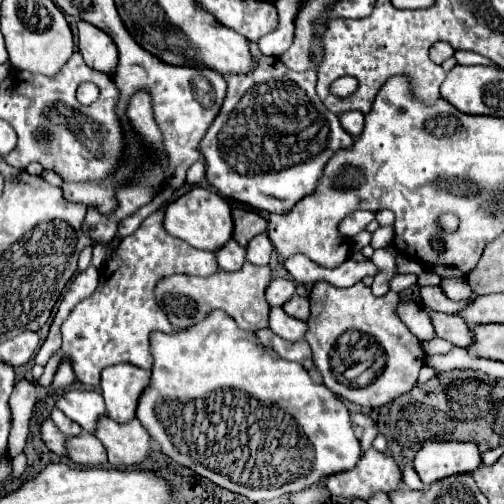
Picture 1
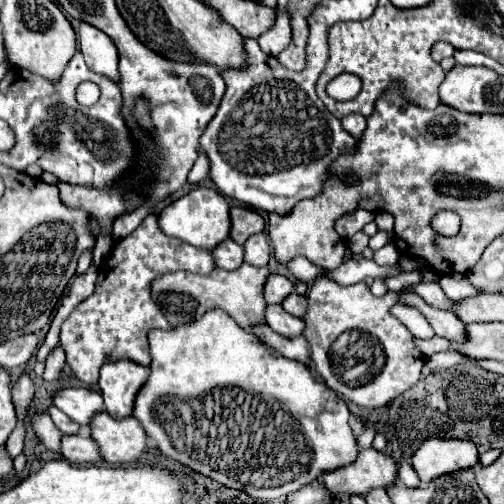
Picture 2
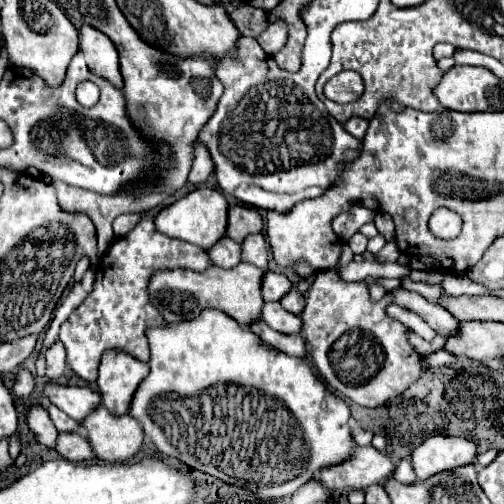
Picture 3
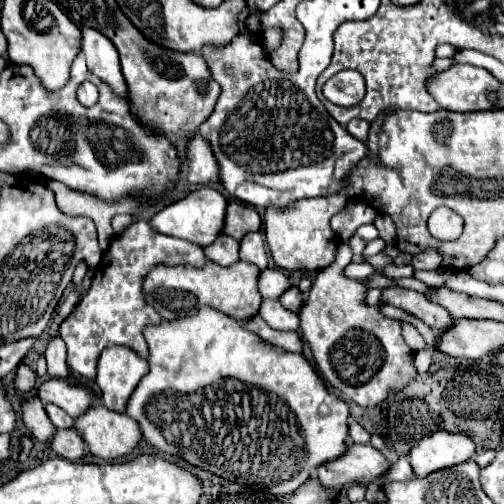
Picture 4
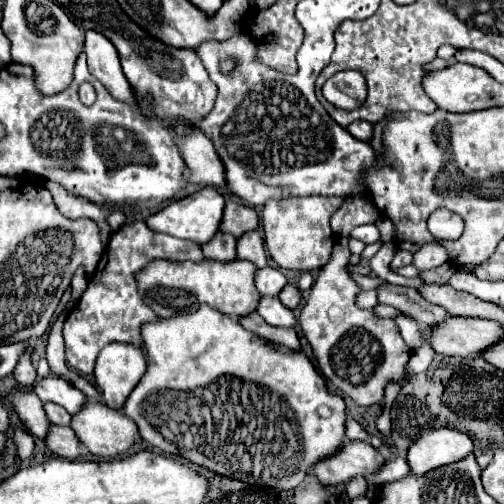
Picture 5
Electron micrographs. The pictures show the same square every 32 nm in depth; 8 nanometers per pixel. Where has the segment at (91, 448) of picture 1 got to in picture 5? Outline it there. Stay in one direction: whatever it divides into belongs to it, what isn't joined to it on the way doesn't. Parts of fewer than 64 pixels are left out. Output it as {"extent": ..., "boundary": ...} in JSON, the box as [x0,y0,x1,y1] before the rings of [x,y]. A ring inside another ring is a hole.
{"extent":[44,424,80,460],"boundary":[[[50,424],[50,430],[48,430],[48,436],[44,438],[44,442],[54,454],[58,454],[62,458],[74,460],[80,454],[80,442],[74,436],[74,430],[70,426]]]}

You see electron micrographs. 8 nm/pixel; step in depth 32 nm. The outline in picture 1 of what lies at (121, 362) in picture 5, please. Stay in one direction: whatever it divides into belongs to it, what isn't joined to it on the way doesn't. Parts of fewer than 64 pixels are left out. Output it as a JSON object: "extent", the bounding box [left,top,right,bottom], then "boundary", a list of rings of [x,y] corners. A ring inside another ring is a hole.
{"extent":[100,364,150,422],"boundary":[[[116,364],[104,368],[100,378],[102,396],[106,400],[106,414],[116,422],[134,418],[138,398],[150,382],[150,372],[134,364]]]}

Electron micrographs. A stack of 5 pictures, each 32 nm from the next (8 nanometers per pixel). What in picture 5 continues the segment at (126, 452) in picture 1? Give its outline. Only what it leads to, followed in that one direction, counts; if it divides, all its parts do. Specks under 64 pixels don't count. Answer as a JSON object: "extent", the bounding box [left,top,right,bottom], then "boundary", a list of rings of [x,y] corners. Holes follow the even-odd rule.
{"extent":[70,402,138,458],"boundary":[[[86,402],[84,410],[72,416],[70,428],[92,454],[104,458],[126,452],[138,434],[136,424],[128,416],[94,402]]]}

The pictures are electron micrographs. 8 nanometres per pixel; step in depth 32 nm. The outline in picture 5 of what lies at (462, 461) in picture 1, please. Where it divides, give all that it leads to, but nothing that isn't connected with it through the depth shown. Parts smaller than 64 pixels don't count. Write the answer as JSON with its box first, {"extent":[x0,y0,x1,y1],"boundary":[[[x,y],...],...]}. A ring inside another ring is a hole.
{"extent":[406,428,474,476],"boundary":[[[438,428],[422,434],[406,454],[408,466],[416,476],[426,474],[432,468],[440,468],[466,458],[474,450],[468,434],[450,428]]]}

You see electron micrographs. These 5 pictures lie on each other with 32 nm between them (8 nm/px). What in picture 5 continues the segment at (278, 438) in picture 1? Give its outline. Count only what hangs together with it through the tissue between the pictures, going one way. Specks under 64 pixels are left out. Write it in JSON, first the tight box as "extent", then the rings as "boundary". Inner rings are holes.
{"extent":[122,304,344,490],"boundary":[[[202,304],[192,314],[142,324],[142,340],[148,368],[140,384],[132,390],[132,396],[128,396],[128,404],[124,404],[122,412],[136,422],[144,442],[164,454],[184,456],[208,470],[246,484],[292,490],[304,480],[308,468],[336,452],[344,442],[344,400],[330,394],[326,380],[314,368],[306,352],[278,348],[242,328],[238,320],[208,308],[208,304]],[[214,408],[226,410],[226,436],[216,436]],[[254,424],[262,424],[262,428],[254,430]]]}

